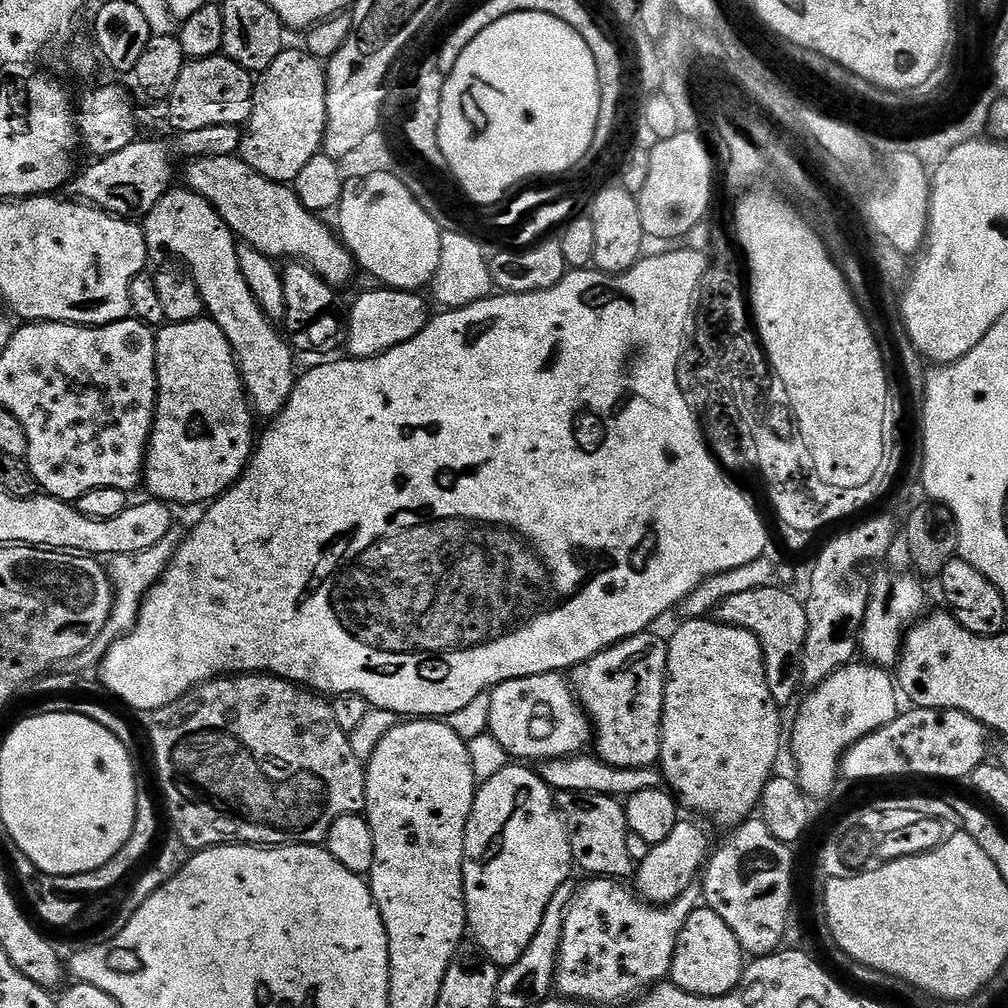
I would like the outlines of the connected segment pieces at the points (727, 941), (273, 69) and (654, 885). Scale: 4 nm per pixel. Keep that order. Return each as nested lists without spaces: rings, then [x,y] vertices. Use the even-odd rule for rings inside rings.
[[[707,906],[695,908],[678,934],[678,946],[674,950],[671,983],[695,996],[725,996],[734,990],[740,981],[740,975],[746,967],[746,953],[741,950],[734,930],[714,914]]]
[[[303,50],[280,52],[272,65],[265,72],[259,73],[254,84],[250,111],[252,113],[248,116],[248,125],[243,125],[240,137],[240,159],[267,180],[291,185],[298,178],[298,174],[302,174],[306,162],[310,162],[310,158],[314,158],[322,148],[326,120],[325,65]]]
[[[681,818],[674,826],[674,831],[666,837],[666,842],[651,845],[646,858],[639,861],[634,868],[635,891],[641,900],[649,904],[672,904],[687,893],[691,884],[697,883],[702,869],[710,856],[708,848],[708,832],[700,823],[692,818]]]

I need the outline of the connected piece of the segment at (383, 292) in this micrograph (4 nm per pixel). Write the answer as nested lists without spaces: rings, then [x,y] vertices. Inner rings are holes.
[[[376,286],[373,292],[364,292],[346,312],[346,352],[351,359],[369,360],[384,352],[410,342],[426,327],[430,319],[428,304],[416,290],[401,290]]]

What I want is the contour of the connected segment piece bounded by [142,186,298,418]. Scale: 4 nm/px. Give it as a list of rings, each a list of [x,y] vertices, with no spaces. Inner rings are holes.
[[[184,186],[178,188],[169,190],[153,208],[147,209],[143,217],[144,241],[148,247],[149,257],[177,256],[178,259],[184,260],[183,267],[190,273],[204,299],[205,313],[222,330],[222,334],[226,334],[232,352],[236,355],[236,365],[244,383],[244,391],[248,393],[248,402],[253,413],[257,417],[275,418],[286,406],[292,387],[296,385],[298,379],[296,364],[292,361],[294,349],[278,330],[276,333],[272,326],[273,321],[258,306],[250,286],[246,286],[246,278],[242,278],[242,270],[238,266],[236,253],[238,241],[226,226],[224,219],[216,213],[214,206],[210,206],[210,202],[206,202],[197,192]]]

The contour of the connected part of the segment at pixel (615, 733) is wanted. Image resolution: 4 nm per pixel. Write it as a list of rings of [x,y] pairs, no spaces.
[[[639,632],[603,648],[570,672],[572,691],[587,712],[594,733],[595,755],[615,768],[650,768],[660,758],[668,642],[654,633]]]

